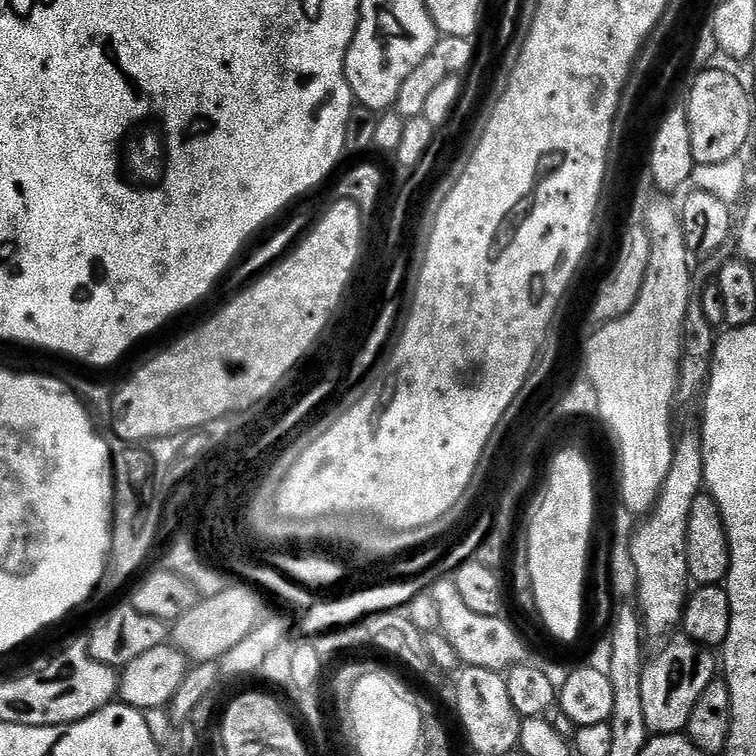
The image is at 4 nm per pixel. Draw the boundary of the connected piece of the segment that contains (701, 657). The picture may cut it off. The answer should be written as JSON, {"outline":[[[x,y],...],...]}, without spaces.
{"outline":[[[683,634],[673,635],[668,642],[653,660],[651,657],[645,663],[640,674],[642,714],[646,716],[646,726],[649,733],[662,736],[680,734],[687,729],[694,702],[702,698],[702,690],[706,690],[706,686],[718,676],[718,660],[712,657],[715,655],[709,649]]]}

